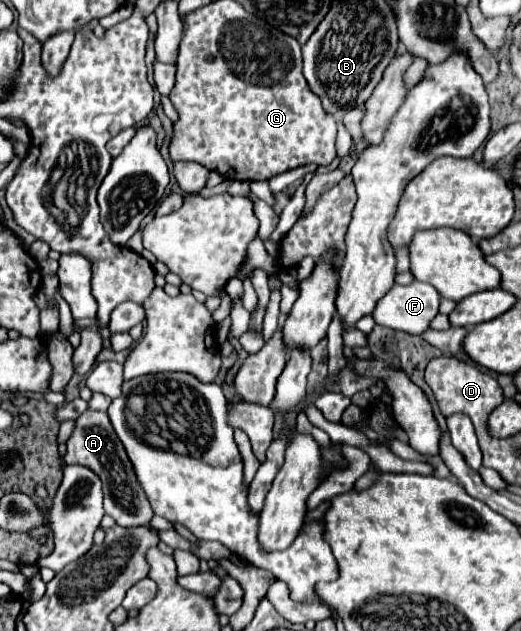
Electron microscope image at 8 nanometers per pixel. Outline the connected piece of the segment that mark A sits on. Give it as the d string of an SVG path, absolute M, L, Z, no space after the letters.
M90 409L84 411L84 415L80 415L76 419L74 431L72 431L70 439L66 441L66 447L68 447L68 453L66 453L64 461L68 465L72 465L72 463L86 465L92 471L96 471L100 475L100 479L104 481L104 511L106 511L106 515L110 515L116 521L116 525L120 525L120 527L148 525L154 511L136 481L132 463L128 461L126 451L122 447L120 439L116 437L106 413L90 411Z

